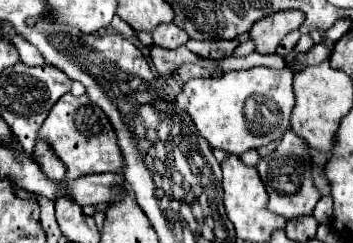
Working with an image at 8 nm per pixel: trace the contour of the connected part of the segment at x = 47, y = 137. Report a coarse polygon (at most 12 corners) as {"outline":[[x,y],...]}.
{"outline":[[71,93],[53,105],[37,139],[69,179],[123,167],[113,127]]}

